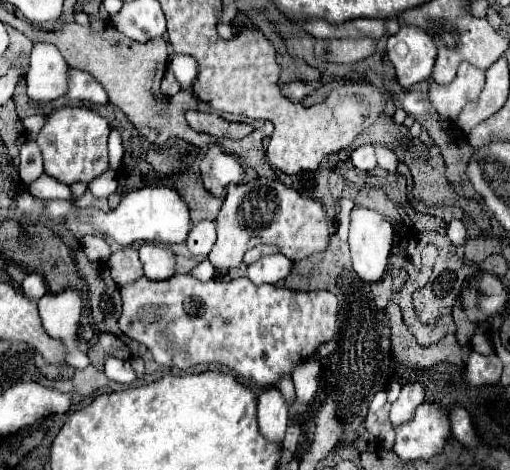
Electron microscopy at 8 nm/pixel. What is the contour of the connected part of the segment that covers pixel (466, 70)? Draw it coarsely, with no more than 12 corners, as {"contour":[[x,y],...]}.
{"contour":[[460,63],[452,83],[428,79],[442,121],[456,121],[480,95],[484,71]]}

